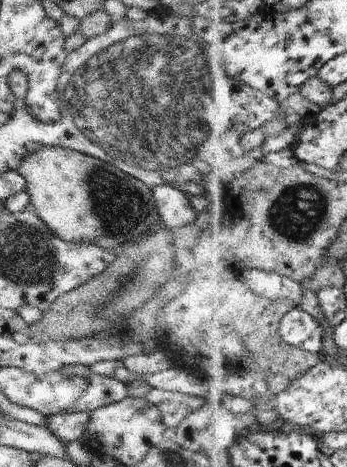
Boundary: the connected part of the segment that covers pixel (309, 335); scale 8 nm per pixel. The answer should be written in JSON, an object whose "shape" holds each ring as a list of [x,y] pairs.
{"shape":[[[294,307],[288,314],[282,315],[279,334],[292,346],[311,353],[323,354],[325,329],[305,309]]]}

